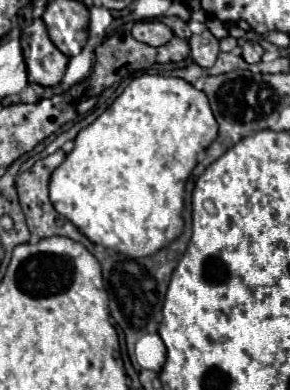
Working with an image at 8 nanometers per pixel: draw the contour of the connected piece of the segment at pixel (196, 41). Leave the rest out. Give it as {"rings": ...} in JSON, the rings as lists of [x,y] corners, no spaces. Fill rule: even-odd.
{"rings":[[[204,30],[202,34],[194,34],[190,38],[190,48],[192,48],[192,60],[202,66],[202,68],[212,68],[218,54],[220,54],[220,40],[210,32]]]}

